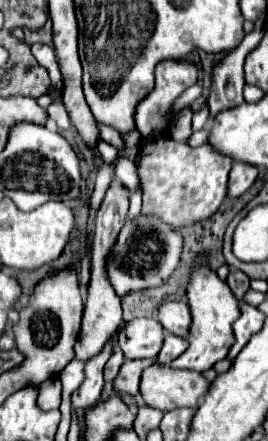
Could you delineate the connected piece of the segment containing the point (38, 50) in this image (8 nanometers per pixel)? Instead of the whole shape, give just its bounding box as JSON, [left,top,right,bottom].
[31,44,61,98]

